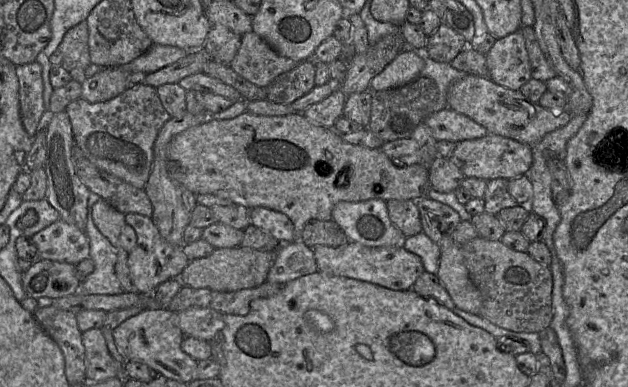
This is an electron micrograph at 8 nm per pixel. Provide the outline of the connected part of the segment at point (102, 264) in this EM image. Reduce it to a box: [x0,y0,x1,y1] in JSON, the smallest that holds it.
[77,192,124,295]

